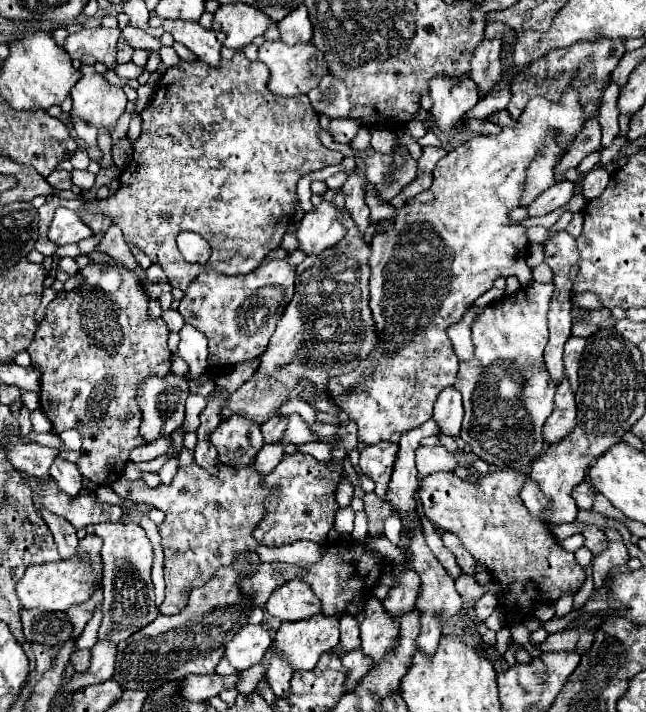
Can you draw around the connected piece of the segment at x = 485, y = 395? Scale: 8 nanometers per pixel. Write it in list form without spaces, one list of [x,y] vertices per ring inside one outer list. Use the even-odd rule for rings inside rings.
[[[532,283],[528,287],[520,287],[516,293],[504,295],[498,301],[488,303],[480,309],[474,325],[472,325],[472,343],[474,357],[466,363],[460,363],[454,387],[464,397],[464,423],[462,423],[462,439],[472,447],[472,453],[482,461],[498,467],[498,469],[518,469],[524,471],[538,455],[544,451],[542,427],[554,409],[554,393],[556,387],[550,383],[550,375],[546,375],[546,365],[542,351],[548,343],[548,327],[546,313],[550,307],[550,297],[554,293],[552,283]]]

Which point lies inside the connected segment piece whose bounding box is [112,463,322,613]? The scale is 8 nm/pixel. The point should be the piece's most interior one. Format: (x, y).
(209, 518)

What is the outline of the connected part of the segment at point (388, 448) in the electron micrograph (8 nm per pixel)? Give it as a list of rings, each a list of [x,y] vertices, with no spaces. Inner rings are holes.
[[[378,443],[374,447],[366,447],[360,453],[360,467],[362,471],[376,483],[376,495],[384,497],[386,487],[394,469],[398,445],[396,443]]]

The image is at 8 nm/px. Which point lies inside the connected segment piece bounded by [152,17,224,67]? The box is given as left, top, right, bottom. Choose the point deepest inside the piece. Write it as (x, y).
(204, 43)

